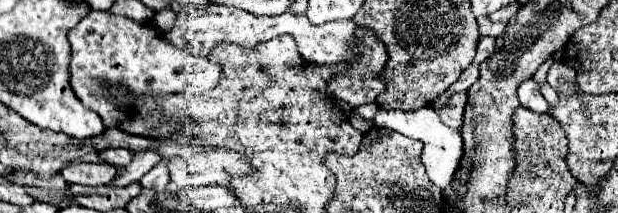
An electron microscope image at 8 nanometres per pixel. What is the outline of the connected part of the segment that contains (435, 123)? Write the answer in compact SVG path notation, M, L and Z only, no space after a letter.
M428 105L422 107L418 111L392 111L392 109L380 109L374 117L374 125L376 127L388 127L394 129L406 137L412 139L420 139L424 143L424 151L422 151L422 163L426 167L426 173L430 177L430 181L434 185L438 185L440 189L446 189L448 185L452 185L458 169L460 169L460 161L464 155L464 139L462 139L462 127L458 129L450 129L448 125L444 125L438 117L438 113Z

